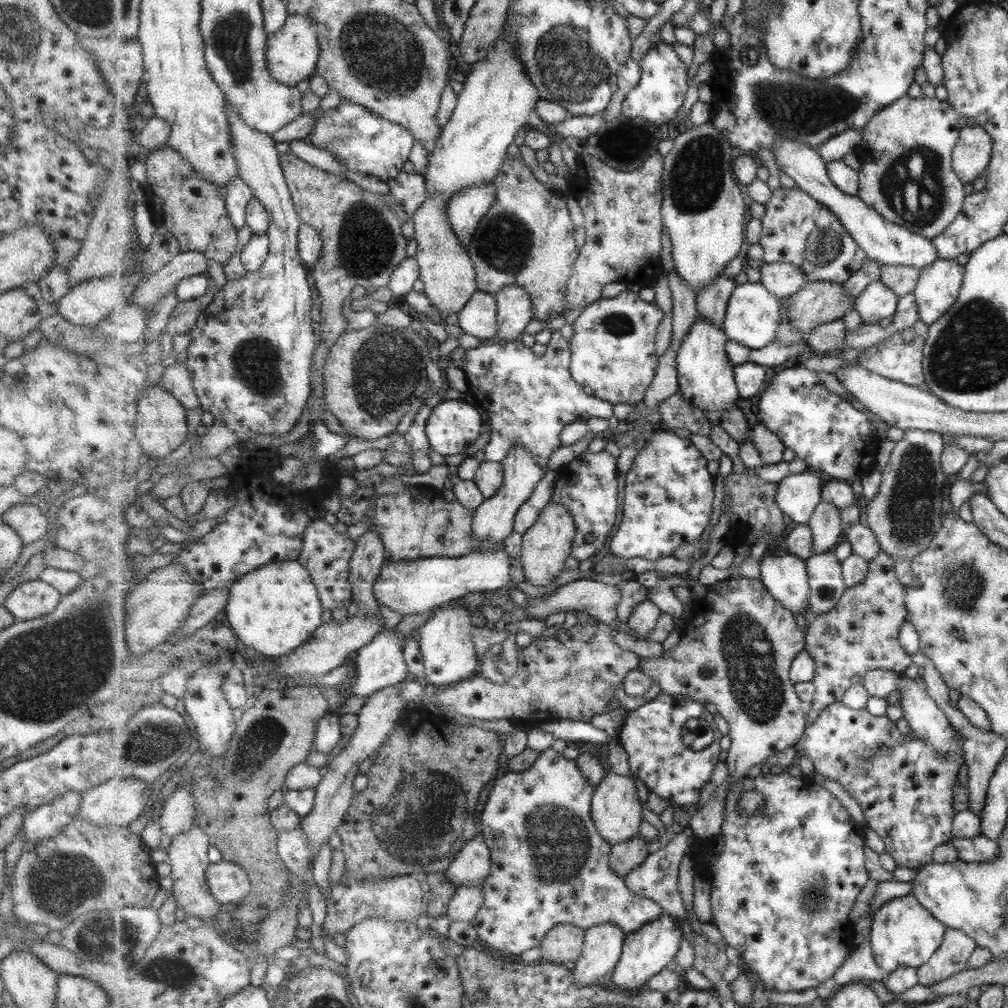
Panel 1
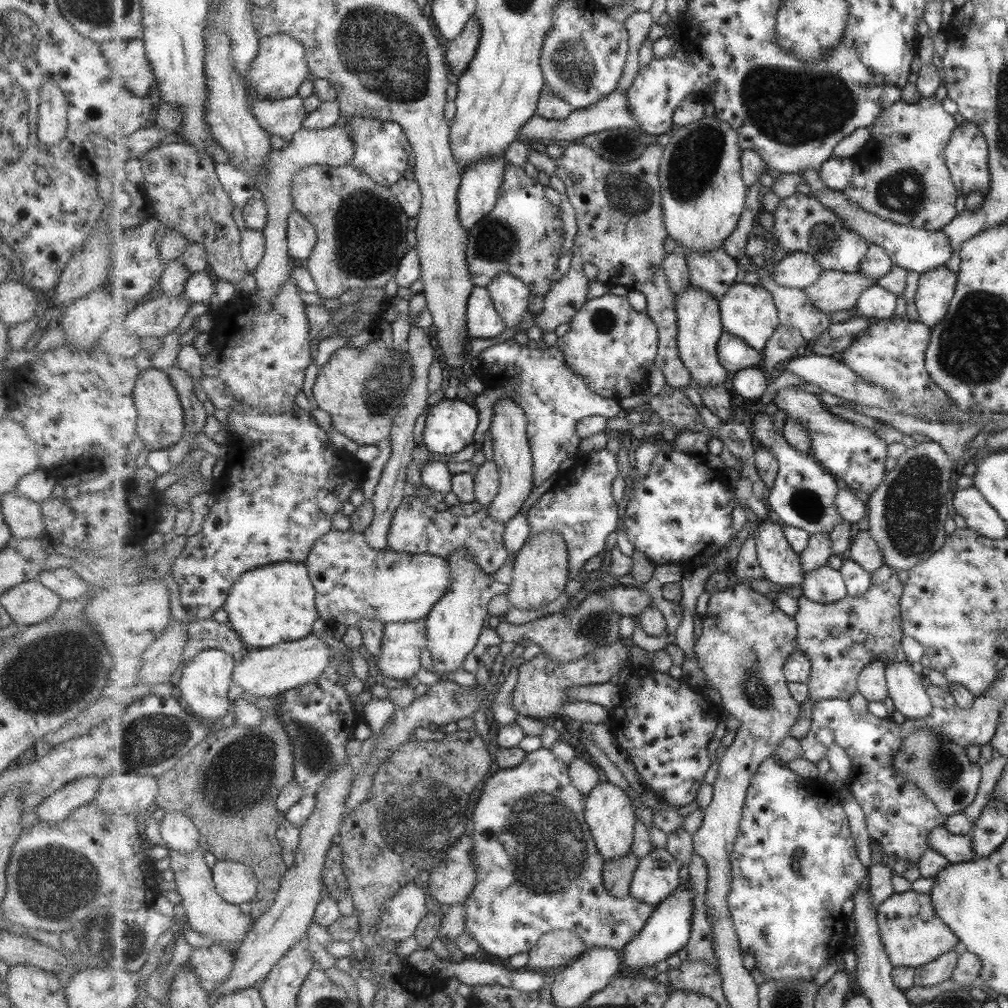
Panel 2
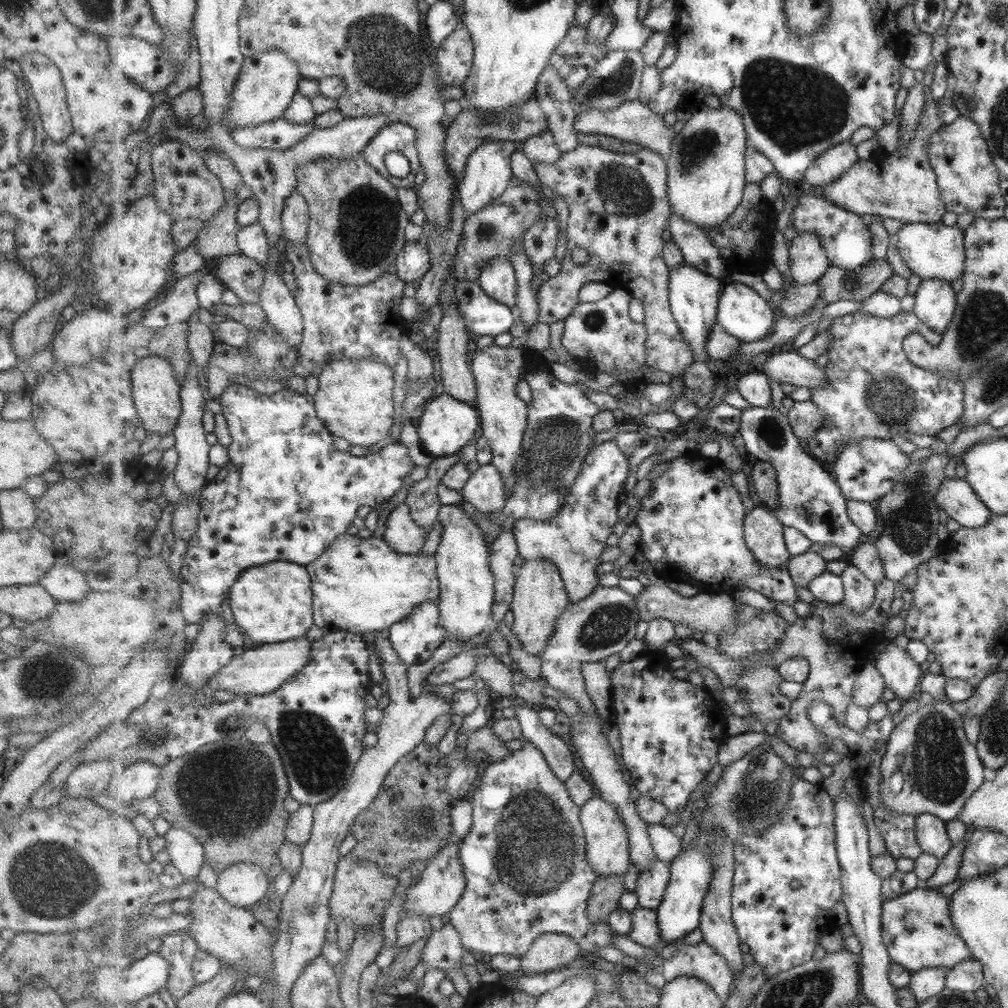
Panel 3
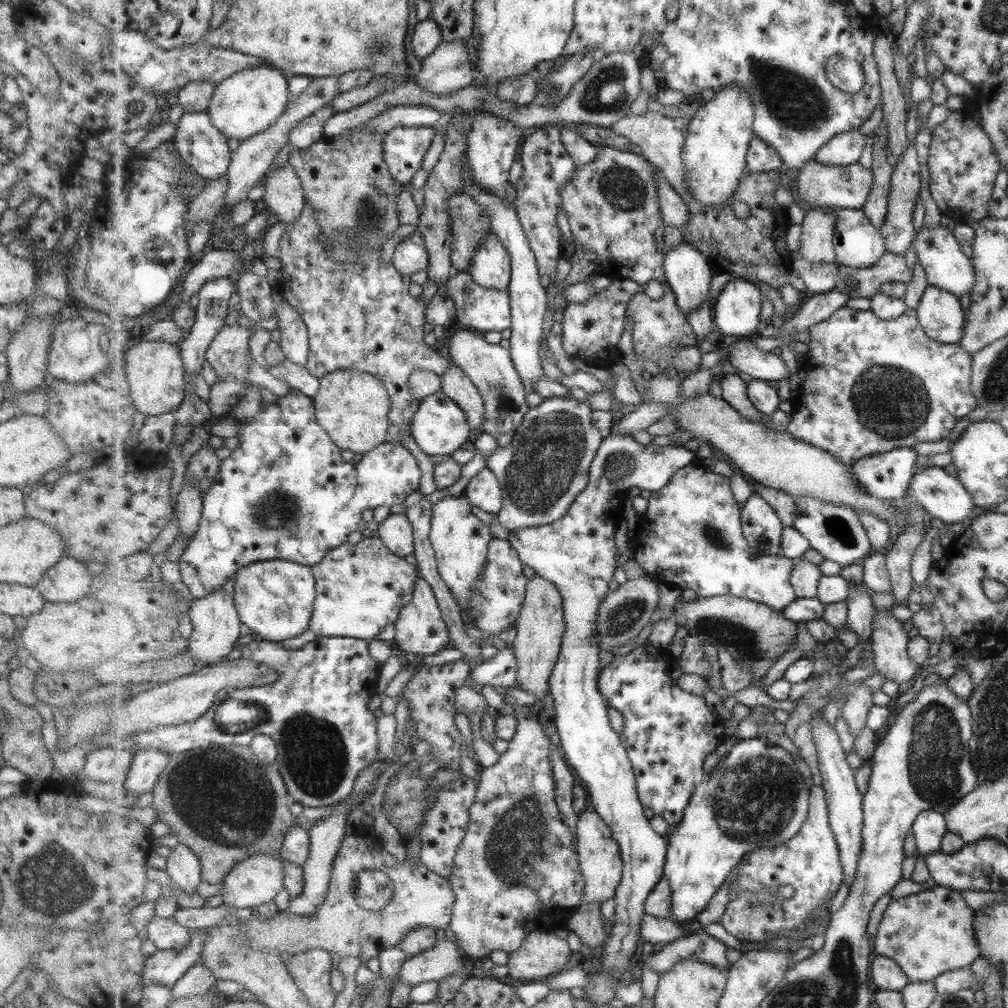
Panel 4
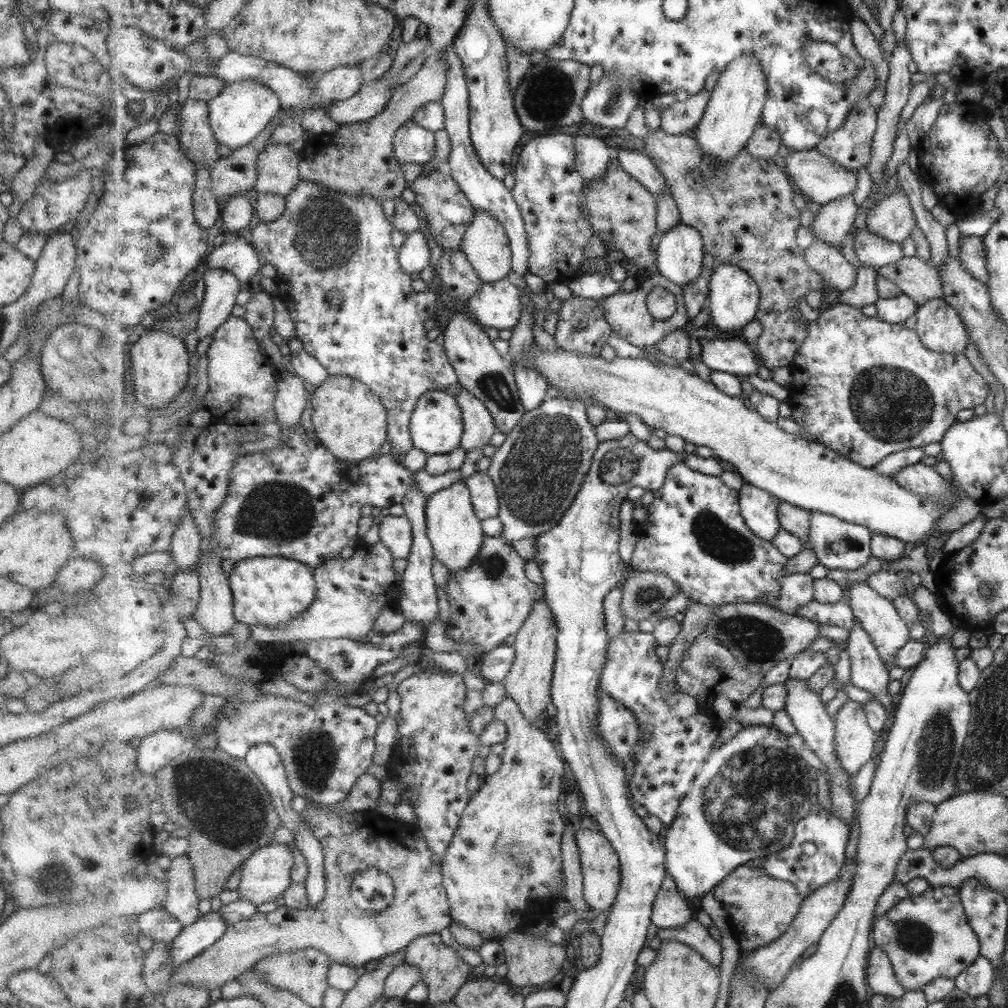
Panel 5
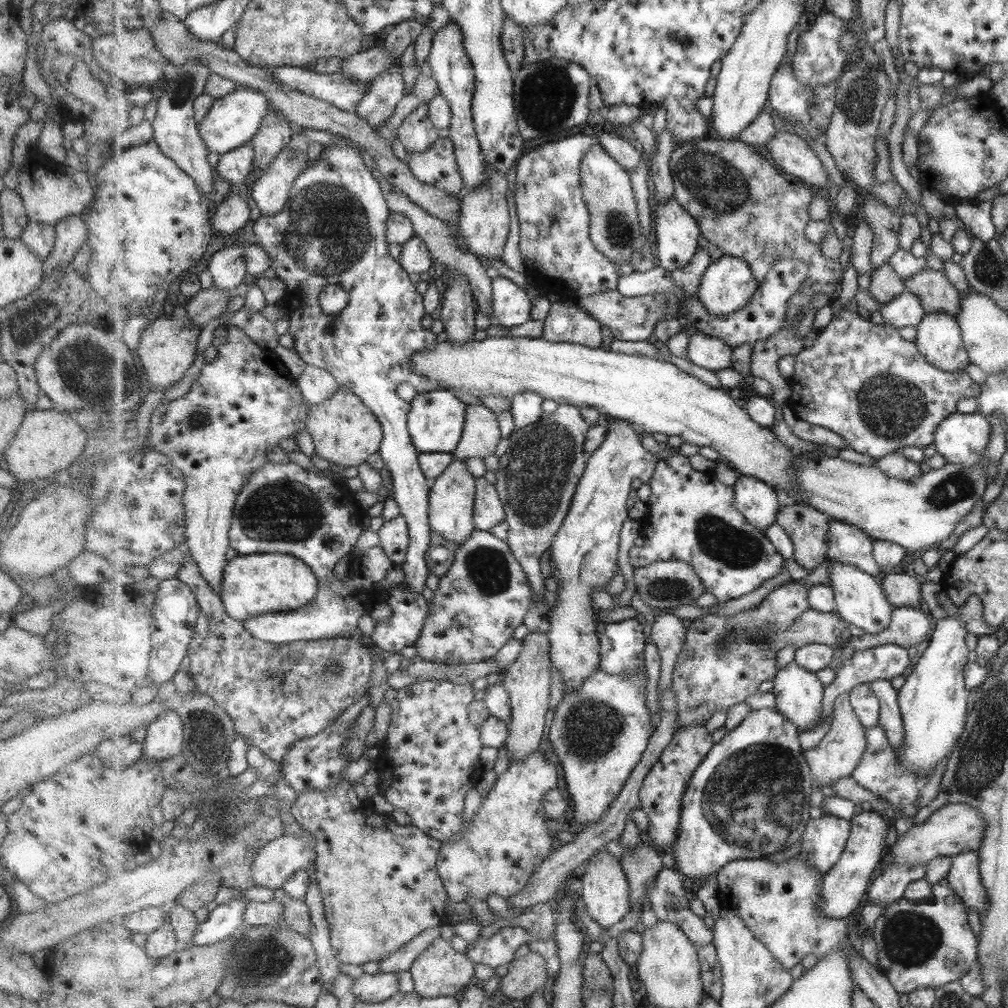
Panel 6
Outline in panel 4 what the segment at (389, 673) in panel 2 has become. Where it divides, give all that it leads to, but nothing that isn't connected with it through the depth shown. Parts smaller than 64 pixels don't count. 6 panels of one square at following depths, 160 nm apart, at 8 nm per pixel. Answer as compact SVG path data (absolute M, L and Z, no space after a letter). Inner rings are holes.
M422 575L417 580L417 587L414 592L413 601L405 606L398 622L395 624L397 632L394 640L398 648L406 652L413 652L421 656L437 654L439 650L443 650L447 646L450 640L448 623L445 623L440 603L436 598L433 587L431 587L431 584Z

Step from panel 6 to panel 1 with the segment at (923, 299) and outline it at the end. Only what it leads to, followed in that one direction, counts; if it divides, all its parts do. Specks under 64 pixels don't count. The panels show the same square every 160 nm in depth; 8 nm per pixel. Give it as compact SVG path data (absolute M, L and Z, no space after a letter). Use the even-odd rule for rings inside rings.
M808 280L799 292L788 297L788 313L791 322L801 329L806 339L818 326L843 319L852 306L854 306L854 298L845 289L845 283L830 280Z

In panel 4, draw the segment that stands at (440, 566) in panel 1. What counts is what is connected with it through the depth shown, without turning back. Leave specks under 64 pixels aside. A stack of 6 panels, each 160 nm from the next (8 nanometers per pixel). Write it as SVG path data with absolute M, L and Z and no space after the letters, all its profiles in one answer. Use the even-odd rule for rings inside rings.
M378 529L371 533L371 537L366 537L356 545L347 542L333 550L324 561L312 567L317 597L310 630L319 637L358 638L365 641L377 639L377 635L388 624L395 625L398 622L405 606L413 601L417 580L421 578L417 567L389 551L380 538Z

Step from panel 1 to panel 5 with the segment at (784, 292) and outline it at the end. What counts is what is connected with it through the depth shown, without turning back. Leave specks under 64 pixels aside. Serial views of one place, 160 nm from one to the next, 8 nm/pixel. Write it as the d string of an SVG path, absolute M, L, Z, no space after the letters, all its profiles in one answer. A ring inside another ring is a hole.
M843 196L822 206L811 225L815 239L832 245L843 244L857 220L857 202L853 196Z

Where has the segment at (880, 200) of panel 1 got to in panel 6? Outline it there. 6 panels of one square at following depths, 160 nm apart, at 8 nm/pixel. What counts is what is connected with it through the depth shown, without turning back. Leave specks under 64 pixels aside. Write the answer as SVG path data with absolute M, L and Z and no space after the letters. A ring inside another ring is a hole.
M781 128L768 142L767 148L777 164L790 175L797 176L815 188L833 187L829 183L823 162L803 138Z

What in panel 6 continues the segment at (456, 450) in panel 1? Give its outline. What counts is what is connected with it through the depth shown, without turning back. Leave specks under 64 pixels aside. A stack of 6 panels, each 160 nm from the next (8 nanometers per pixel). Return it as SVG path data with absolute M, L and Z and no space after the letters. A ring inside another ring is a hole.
M447 388L418 393L411 403L408 427L417 450L421 453L454 453L464 436L469 406Z

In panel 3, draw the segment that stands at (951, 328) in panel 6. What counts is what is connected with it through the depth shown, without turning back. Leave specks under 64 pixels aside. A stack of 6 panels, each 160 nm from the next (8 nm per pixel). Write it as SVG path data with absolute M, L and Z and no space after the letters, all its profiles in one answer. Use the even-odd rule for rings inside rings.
M940 278L921 279L913 311L929 330L942 336L956 309L956 294L949 282Z

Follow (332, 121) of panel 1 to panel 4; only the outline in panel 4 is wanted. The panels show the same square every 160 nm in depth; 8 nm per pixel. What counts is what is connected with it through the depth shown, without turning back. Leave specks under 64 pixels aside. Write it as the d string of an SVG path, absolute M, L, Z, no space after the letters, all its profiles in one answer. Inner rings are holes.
M398 127L385 135L384 157L399 182L411 182L422 168L436 132L435 127Z

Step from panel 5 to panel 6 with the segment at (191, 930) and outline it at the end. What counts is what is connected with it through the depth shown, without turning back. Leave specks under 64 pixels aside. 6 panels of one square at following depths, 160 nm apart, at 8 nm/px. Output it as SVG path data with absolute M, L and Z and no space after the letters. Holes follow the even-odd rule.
M245 896L236 897L217 906L209 917L198 926L194 944L211 945L217 944L229 938L244 926L245 911L250 900Z

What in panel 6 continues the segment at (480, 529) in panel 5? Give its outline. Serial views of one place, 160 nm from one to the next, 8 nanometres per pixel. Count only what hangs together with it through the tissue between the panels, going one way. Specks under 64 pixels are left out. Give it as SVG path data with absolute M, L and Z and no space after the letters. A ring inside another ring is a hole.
M454 456L453 462L447 470L432 483L430 494L430 523L433 533L439 533L447 540L455 542L458 547L469 542L473 532L477 530L474 522L476 511L477 479L468 469L468 459Z

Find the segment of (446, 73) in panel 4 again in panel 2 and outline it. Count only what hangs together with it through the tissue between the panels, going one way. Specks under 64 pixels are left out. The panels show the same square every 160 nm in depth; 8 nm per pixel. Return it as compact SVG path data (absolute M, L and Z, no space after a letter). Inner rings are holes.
M472 18L465 30L446 45L448 66L452 74L458 78L469 69L471 62L476 58L481 38L481 25Z

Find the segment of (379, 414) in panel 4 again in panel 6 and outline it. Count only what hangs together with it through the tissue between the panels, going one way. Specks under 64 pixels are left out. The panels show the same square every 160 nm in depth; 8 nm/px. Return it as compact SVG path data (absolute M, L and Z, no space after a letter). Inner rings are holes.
M340 386L327 402L311 405L306 430L314 438L317 454L342 467L359 467L365 464L371 454L380 452L384 441L384 427L377 415L373 414L353 390L344 386Z

